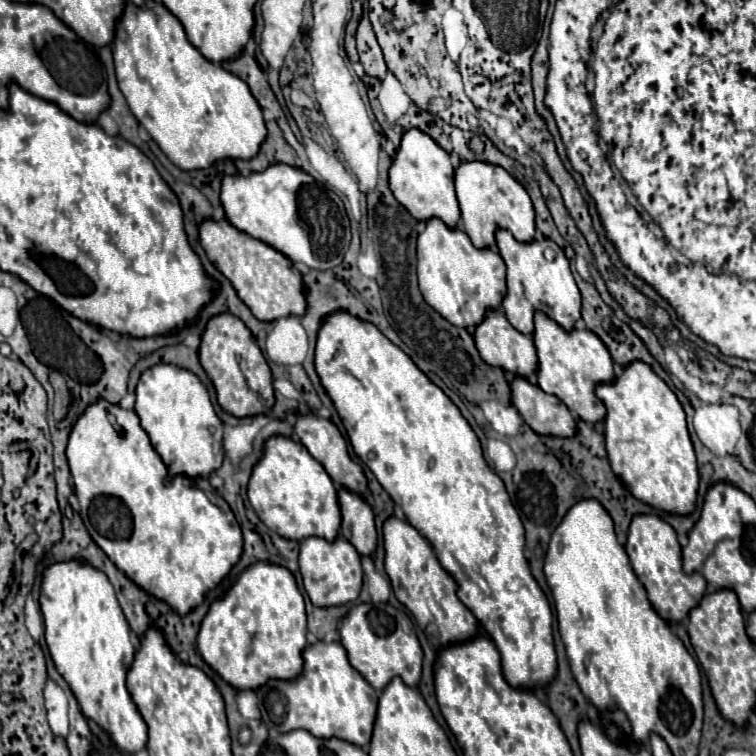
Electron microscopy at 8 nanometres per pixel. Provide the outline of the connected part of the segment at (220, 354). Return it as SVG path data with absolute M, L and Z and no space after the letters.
M221 313L221 317L211 317L199 345L199 361L209 379L213 381L217 389L217 401L219 405L235 415L235 417L247 417L257 413L267 413L273 403L273 387L271 387L271 369L257 347L255 337L249 333L247 325L233 317L231 313Z

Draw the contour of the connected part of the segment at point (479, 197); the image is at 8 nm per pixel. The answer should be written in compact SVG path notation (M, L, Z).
M461 161L455 169L455 189L461 207L463 229L477 247L495 247L495 231L509 229L517 241L531 241L535 235L535 213L523 185L499 165L485 161Z

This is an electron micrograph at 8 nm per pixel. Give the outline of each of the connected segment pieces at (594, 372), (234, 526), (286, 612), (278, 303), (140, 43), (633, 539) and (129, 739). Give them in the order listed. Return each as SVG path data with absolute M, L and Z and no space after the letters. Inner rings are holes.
M535 313L535 331L533 341L537 349L537 385L549 393L559 397L571 413L581 417L585 423L597 423L605 417L605 405L595 395L595 385L613 379L613 359L605 349L603 341L589 329L573 329L565 331L557 321L547 317L545 313Z
M105 399L91 403L75 421L67 443L67 461L73 477L75 495L81 505L81 519L93 537L93 541L105 551L105 555L133 579L147 593L167 601L177 613L185 615L197 607L205 593L213 589L239 561L243 549L241 527L235 521L231 509L221 509L199 487L201 479L187 475L175 475L169 479L169 469L153 449L147 431L141 427L137 413L111 405ZM105 409L117 417L115 425L105 417Z
M257 561L245 567L235 583L211 603L201 621L197 649L229 685L257 689L267 679L293 679L301 673L305 633L305 602L293 573L283 565Z
M227 219L201 221L199 243L205 249L209 261L231 281L241 301L245 301L259 321L273 321L277 317L305 313L301 273L283 253L271 245L235 229Z
M129 1L129 7L115 23L113 61L119 89L125 95L131 113L179 169L205 169L217 159L251 159L257 155L259 145L265 141L267 129L261 107L257 105L249 87L245 81L225 71L219 63L205 59L187 41L185 29L177 17L173 17L173 13L169 13L169 9L165 9L161 3L149 1L139 7Z
M635 515L629 525L629 539L625 549L633 571L647 589L653 609L669 623L679 623L681 619L685 619L707 591L707 581L701 573L687 575L683 571L681 545L677 541L675 529L659 515Z
M85 561L53 563L43 569L41 613L45 617L45 639L57 671L69 683L85 717L91 717L125 753L137 753L147 743L147 725L125 685L127 669L135 647L131 629L117 605L113 585L99 569L89 569Z

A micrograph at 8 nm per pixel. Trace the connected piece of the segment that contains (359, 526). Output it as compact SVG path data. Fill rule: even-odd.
M341 487L337 491L339 507L341 507L341 537L345 537L361 555L371 555L377 547L377 531L375 531L375 521L373 521L373 511L369 503Z

